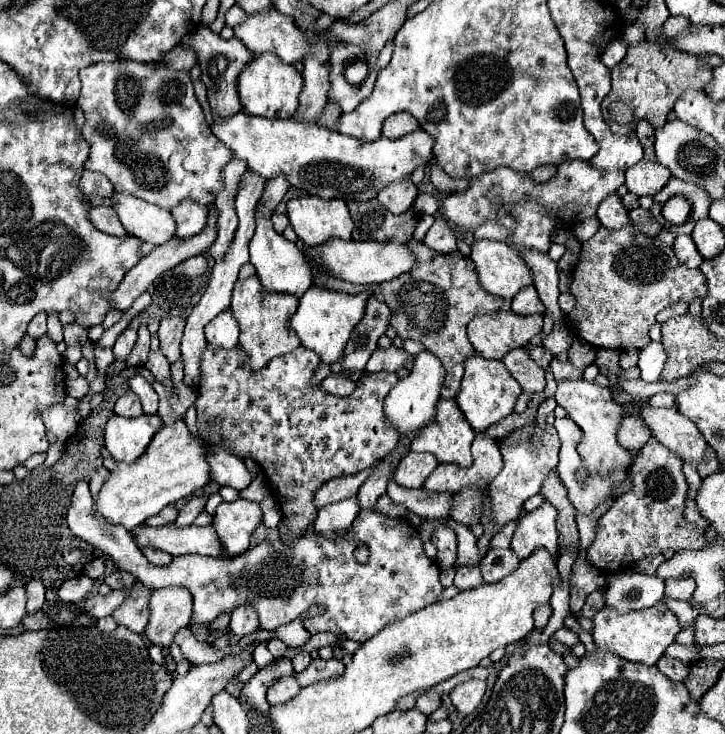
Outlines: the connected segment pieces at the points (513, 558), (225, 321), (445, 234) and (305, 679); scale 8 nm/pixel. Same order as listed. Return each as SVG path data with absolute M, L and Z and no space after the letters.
M489 548L483 560L479 562L479 570L483 576L483 582L497 582L505 576L509 576L519 566L519 556L513 550L503 548Z
M223 310L205 324L205 338L211 346L219 346L225 350L231 350L239 344L239 328L229 310Z
M435 218L433 226L429 228L429 232L423 238L423 244L429 246L431 250L443 252L443 254L457 250L457 246L455 246L455 234L453 234L453 230L449 234L449 224L443 218Z
M315 658L303 672L295 674L297 682L299 684L313 684L313 682L321 682L321 680L331 680L331 678L337 678L345 672L345 664L341 660L321 660L321 658Z

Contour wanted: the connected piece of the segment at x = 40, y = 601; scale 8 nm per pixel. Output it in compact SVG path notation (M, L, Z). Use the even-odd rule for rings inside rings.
M33 580L27 584L27 612L35 614L37 610L41 610L41 606L45 604L45 586L41 580Z

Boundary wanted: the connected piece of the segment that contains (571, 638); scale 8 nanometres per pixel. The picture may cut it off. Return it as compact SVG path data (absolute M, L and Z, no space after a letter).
M559 628L553 636L551 636L551 640L555 640L555 642L559 642L559 644L565 644L565 646L575 646L577 642L579 642L579 636L573 632L573 630L569 630L569 628Z

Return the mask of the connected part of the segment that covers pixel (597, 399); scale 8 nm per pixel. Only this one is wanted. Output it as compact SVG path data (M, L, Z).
M561 380L557 382L557 394L555 400L559 406L563 406L573 422L583 432L583 438L577 446L579 456L583 460L583 472L593 474L597 472L599 476L609 476L617 468L629 468L631 464L631 452L621 448L617 442L617 428L621 426L623 420L623 408L617 404L611 396L609 388L601 388L595 382L587 380Z

